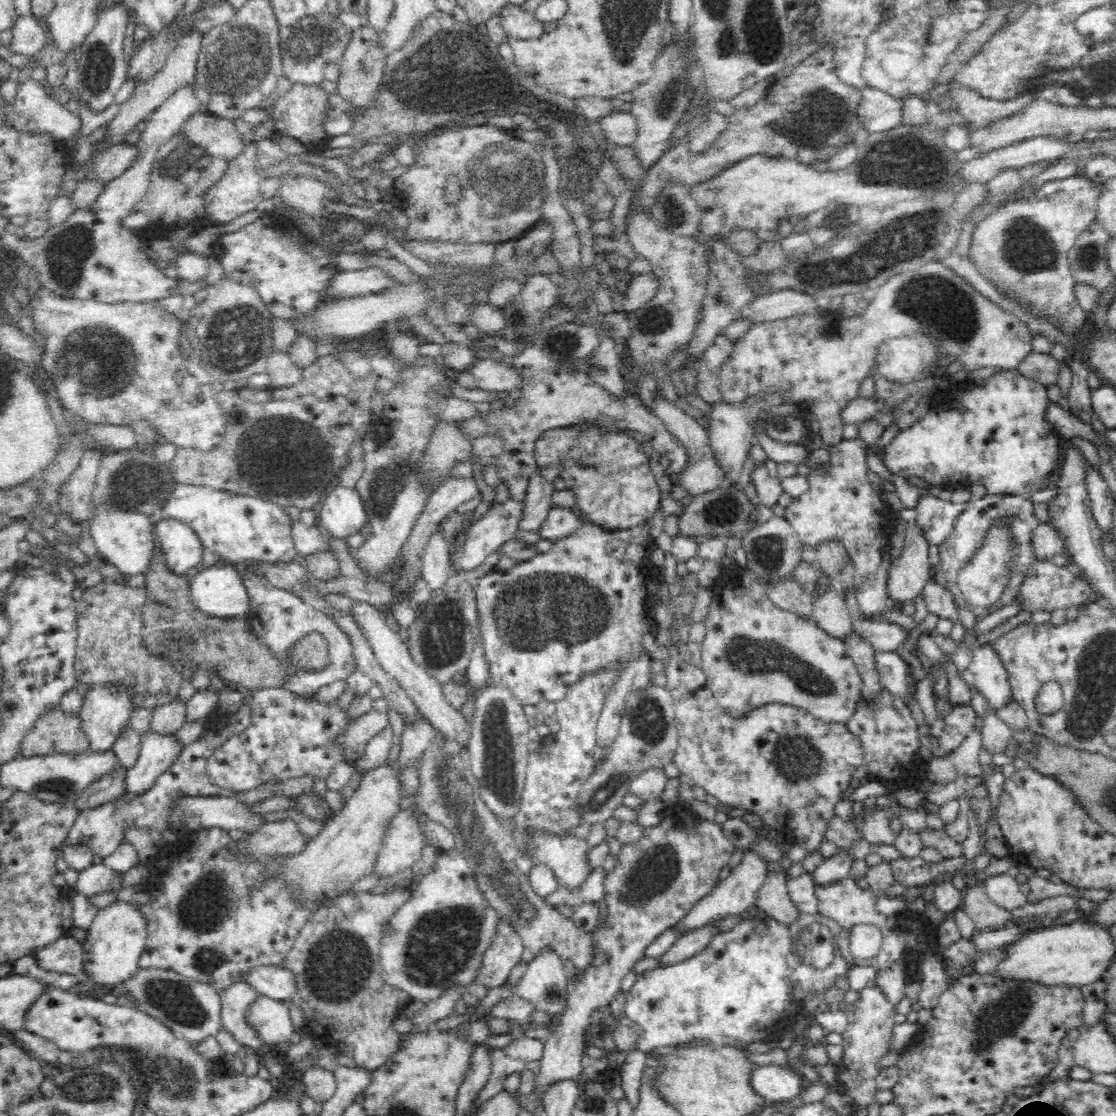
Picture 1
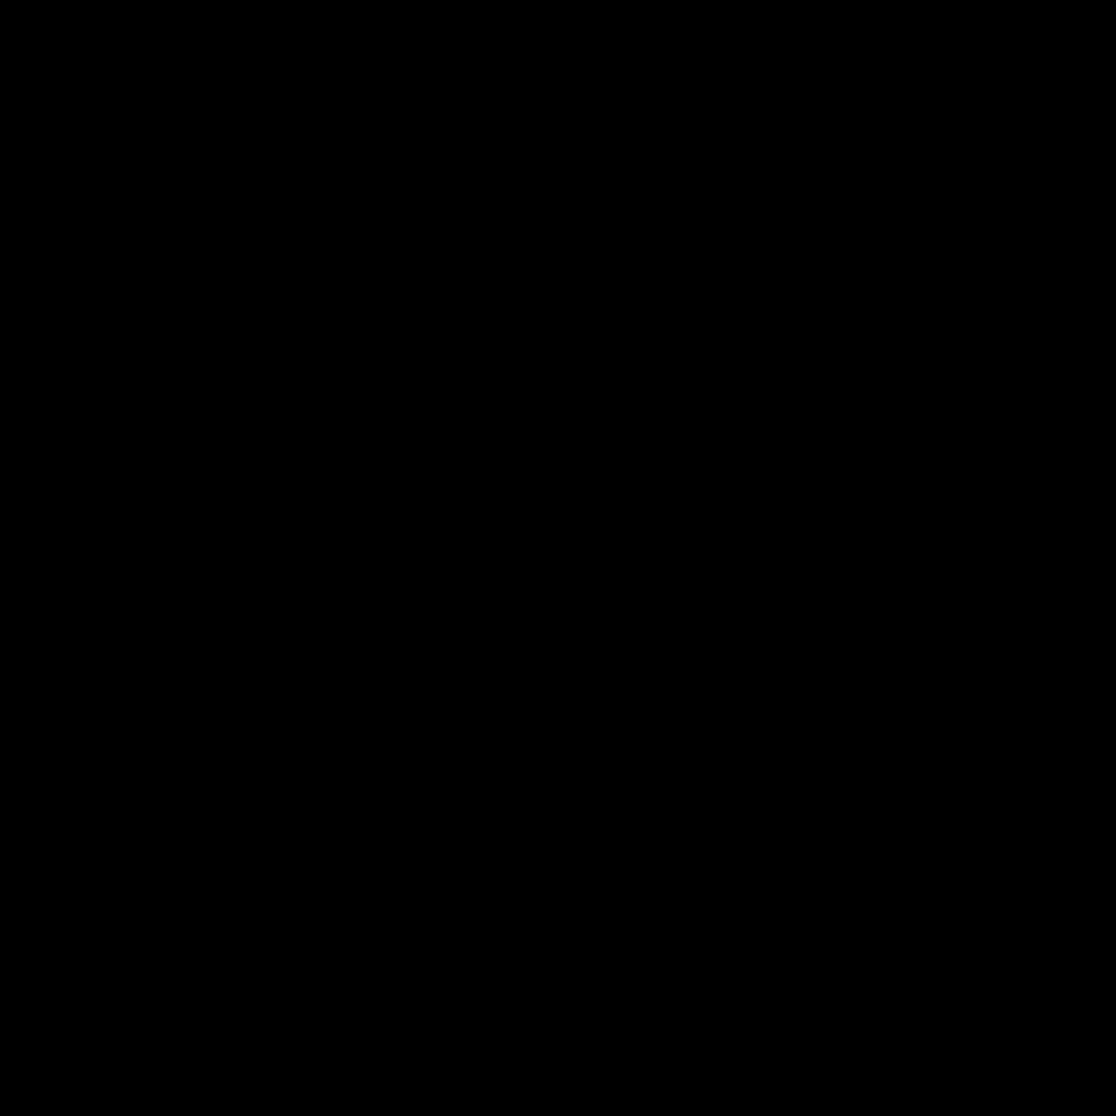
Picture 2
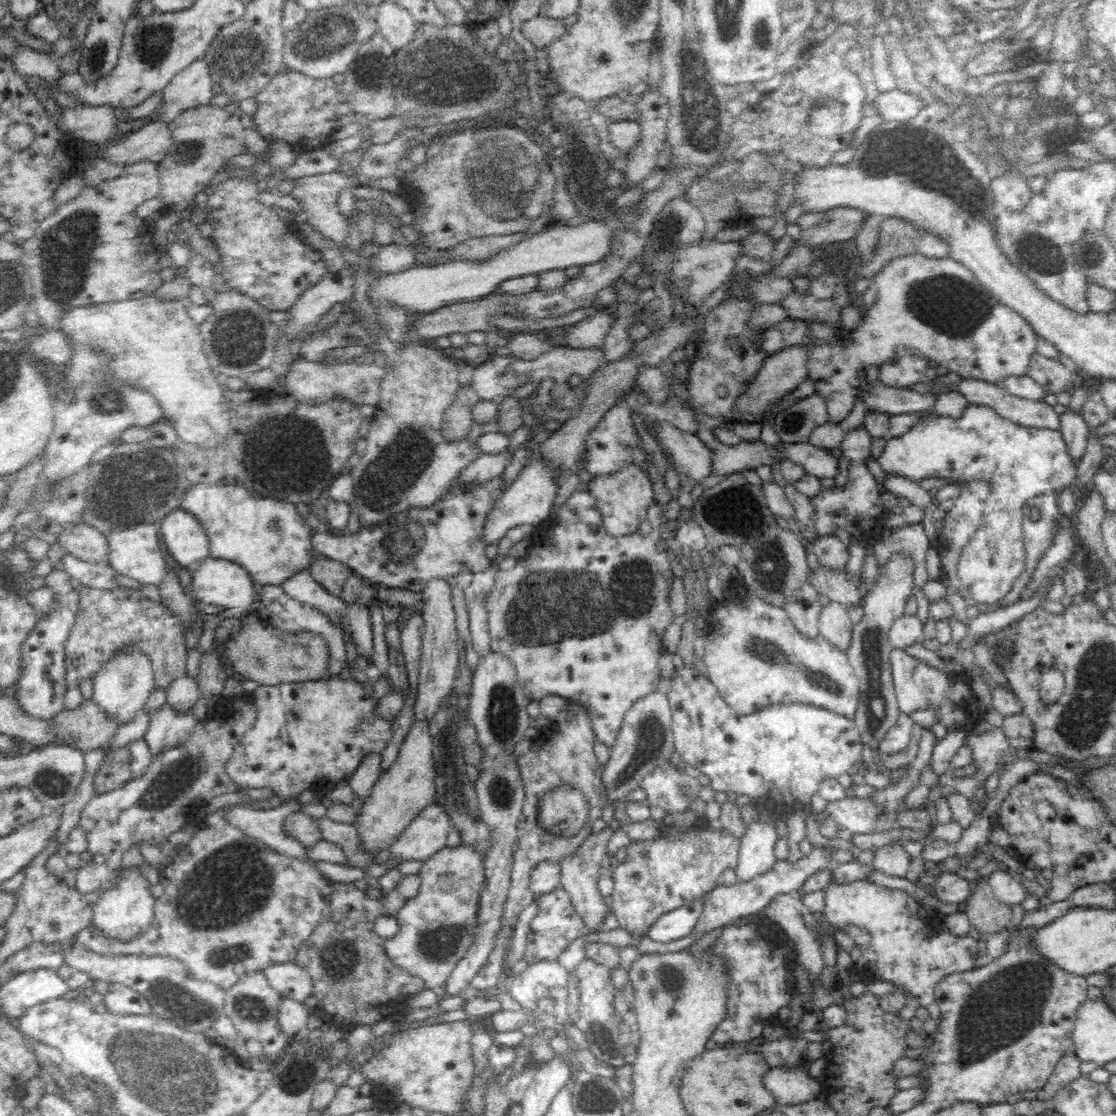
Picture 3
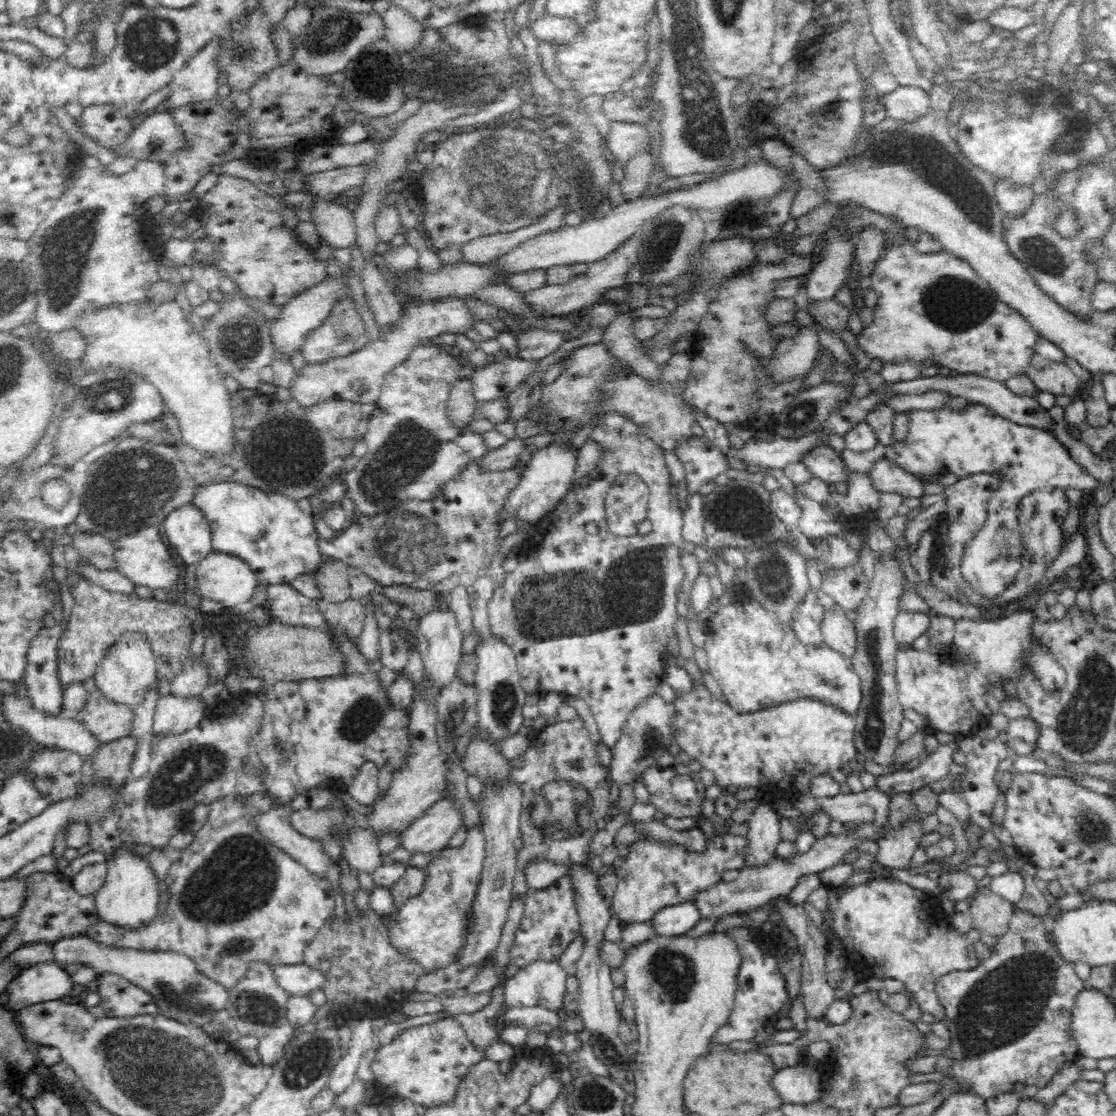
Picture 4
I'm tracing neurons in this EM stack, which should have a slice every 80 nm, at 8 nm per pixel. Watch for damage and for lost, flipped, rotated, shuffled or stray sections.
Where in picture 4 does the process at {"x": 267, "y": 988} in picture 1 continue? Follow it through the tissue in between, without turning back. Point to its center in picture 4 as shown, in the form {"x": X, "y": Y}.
{"x": 300, "y": 980}

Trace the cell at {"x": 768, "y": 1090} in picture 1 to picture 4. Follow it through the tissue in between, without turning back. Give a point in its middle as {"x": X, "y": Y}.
{"x": 799, "y": 1084}

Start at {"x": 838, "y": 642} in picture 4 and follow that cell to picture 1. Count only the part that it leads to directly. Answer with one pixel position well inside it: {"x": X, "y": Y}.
{"x": 830, "y": 612}

